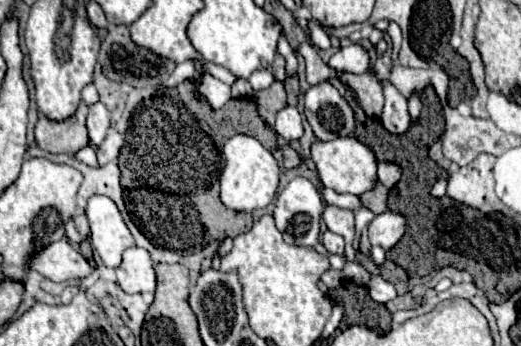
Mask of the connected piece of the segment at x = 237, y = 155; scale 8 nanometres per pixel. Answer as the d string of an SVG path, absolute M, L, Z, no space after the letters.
M235 135L225 143L223 155L225 155L225 169L221 173L221 201L223 201L223 205L227 205L229 209L247 211L247 213L267 207L277 193L279 175L281 175L279 163L271 155L271 151L267 151L251 135Z

